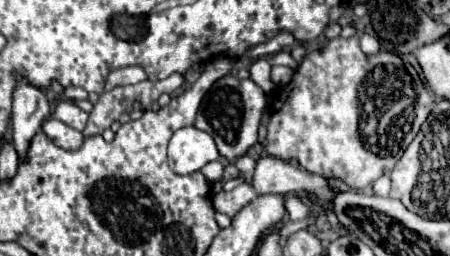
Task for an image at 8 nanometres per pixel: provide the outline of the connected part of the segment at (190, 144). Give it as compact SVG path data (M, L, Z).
M196 127L178 129L168 143L168 163L178 175L200 171L206 163L220 157L214 139Z

